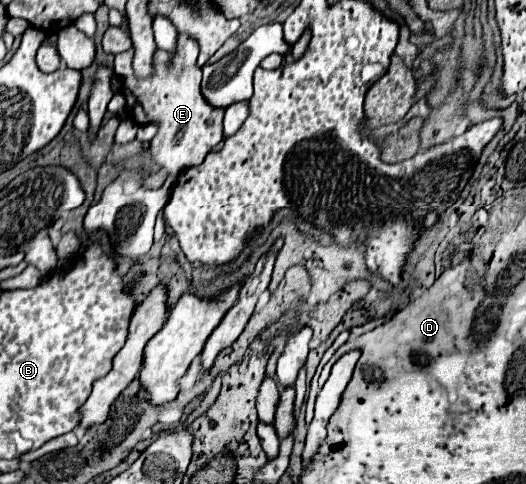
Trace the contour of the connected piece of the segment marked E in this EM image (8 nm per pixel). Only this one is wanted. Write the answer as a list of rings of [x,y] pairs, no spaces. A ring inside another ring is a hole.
[[[178,34],[174,54],[168,54],[166,50],[154,52],[154,76],[150,76],[150,80],[138,80],[134,76],[132,58],[134,48],[116,54],[114,58],[114,70],[120,78],[122,94],[124,98],[132,96],[136,106],[144,112],[140,124],[158,126],[158,132],[150,142],[150,154],[154,162],[168,172],[168,176],[176,178],[178,172],[202,164],[204,156],[222,140],[224,110],[212,108],[200,94],[202,70],[196,66],[198,42],[192,36]],[[174,152],[182,152],[182,156],[174,156]]]

